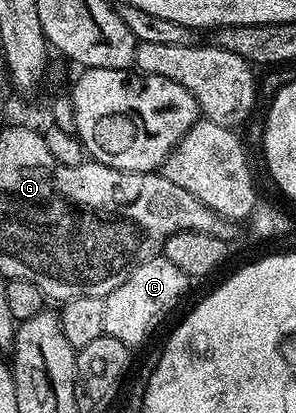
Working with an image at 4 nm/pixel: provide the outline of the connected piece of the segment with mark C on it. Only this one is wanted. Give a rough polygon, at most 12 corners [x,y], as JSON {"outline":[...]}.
{"outline":[[164,257],[104,299],[103,335],[137,348],[188,279]]}

